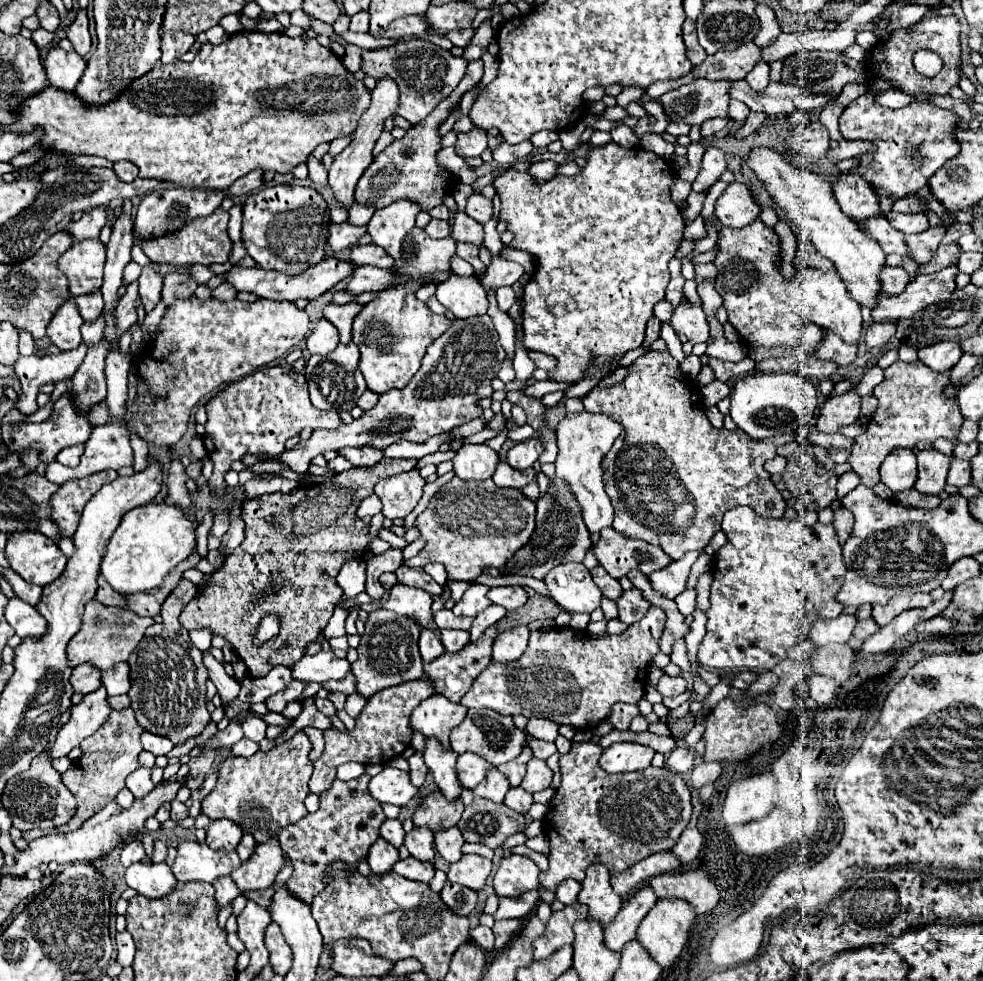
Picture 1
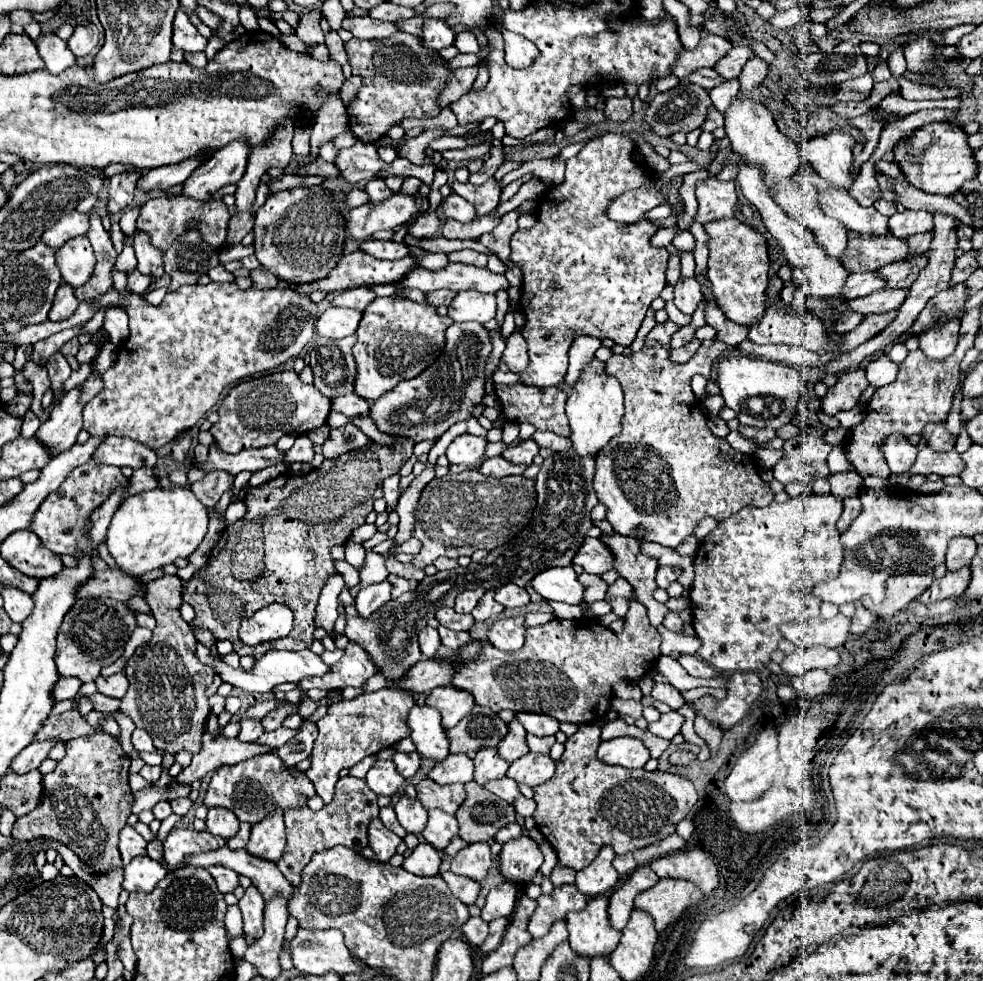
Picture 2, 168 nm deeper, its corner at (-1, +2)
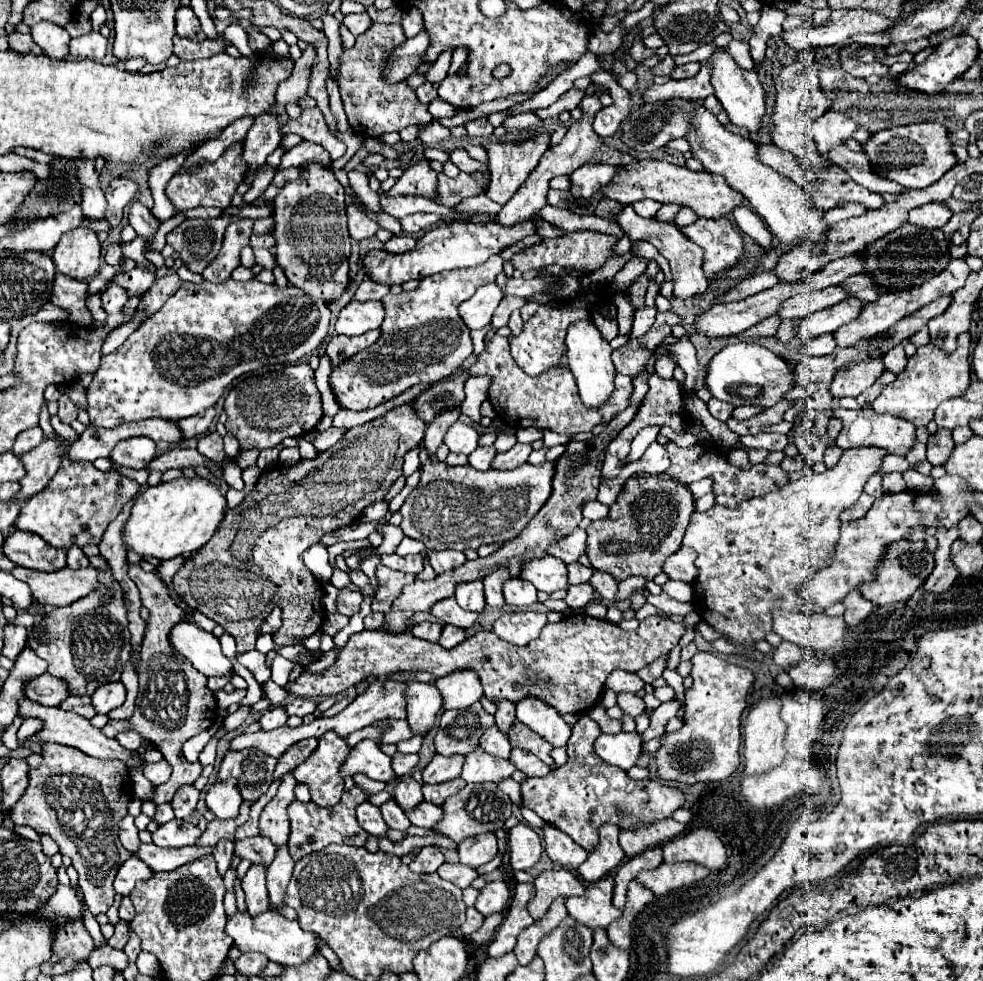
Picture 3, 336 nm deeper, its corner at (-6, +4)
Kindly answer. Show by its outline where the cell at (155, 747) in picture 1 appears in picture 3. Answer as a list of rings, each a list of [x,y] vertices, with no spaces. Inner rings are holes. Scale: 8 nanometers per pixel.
[[[128,730],[128,732],[118,732],[116,736],[118,744],[124,746],[126,750],[138,750],[142,746],[142,736],[136,734],[134,730]]]

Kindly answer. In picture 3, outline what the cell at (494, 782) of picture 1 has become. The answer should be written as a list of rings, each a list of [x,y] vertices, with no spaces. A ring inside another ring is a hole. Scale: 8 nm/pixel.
[[[490,726],[486,728],[486,732],[480,736],[480,746],[492,754],[492,756],[500,756],[500,758],[510,758],[510,742],[508,742],[508,736],[504,732],[498,730],[498,726]]]

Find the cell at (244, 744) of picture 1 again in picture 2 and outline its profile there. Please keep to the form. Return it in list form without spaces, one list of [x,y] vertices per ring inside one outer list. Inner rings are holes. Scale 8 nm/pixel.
[[[241,720],[241,732],[237,738],[245,740],[245,742],[255,742],[263,732],[265,730],[259,720]]]

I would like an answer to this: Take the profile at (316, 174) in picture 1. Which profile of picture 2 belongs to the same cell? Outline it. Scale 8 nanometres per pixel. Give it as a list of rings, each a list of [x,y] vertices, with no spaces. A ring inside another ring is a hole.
[[[329,96],[323,108],[317,112],[311,128],[311,158],[319,158],[319,148],[327,144],[333,136],[349,132],[349,122],[345,120],[345,104],[339,96]]]

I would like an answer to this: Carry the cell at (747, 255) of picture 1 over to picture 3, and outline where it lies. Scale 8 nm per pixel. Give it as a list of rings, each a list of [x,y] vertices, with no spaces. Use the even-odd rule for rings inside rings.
[[[698,218],[694,224],[682,226],[682,234],[704,250],[702,270],[706,278],[714,278],[744,256],[742,238],[728,218]]]

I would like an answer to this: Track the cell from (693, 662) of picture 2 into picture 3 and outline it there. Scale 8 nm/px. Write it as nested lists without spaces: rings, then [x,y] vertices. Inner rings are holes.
[[[696,652],[692,686],[684,690],[684,726],[674,734],[664,734],[660,738],[660,748],[654,752],[656,778],[666,782],[716,782],[734,774],[740,766],[740,716],[746,708],[746,694],[754,682],[754,674],[738,664],[722,660],[712,652]]]

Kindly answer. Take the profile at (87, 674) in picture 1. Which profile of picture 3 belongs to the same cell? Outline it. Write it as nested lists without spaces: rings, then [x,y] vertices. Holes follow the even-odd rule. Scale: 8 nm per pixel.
[[[44,672],[38,678],[26,680],[24,696],[42,706],[58,706],[62,700],[68,698],[68,688],[66,688],[66,682]]]

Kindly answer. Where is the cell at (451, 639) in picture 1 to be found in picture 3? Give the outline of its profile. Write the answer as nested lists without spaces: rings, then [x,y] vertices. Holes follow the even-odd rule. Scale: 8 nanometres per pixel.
[[[444,626],[444,630],[442,630],[442,636],[440,636],[440,640],[438,640],[438,644],[442,646],[442,648],[454,648],[454,646],[458,646],[460,642],[464,642],[464,630],[462,628],[456,628],[456,626]]]

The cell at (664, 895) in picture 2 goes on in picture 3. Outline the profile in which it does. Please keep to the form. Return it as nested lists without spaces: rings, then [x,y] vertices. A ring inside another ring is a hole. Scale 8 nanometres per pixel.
[[[674,862],[662,864],[658,870],[642,870],[638,872],[638,882],[650,888],[656,896],[664,896],[676,888],[690,886],[698,880],[704,880],[710,870],[706,866],[698,866],[694,862]]]

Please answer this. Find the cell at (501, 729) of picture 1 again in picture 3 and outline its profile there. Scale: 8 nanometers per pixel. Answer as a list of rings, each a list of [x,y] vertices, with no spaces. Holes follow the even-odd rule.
[[[480,702],[468,706],[466,710],[446,710],[440,720],[440,730],[434,736],[436,752],[442,756],[468,754],[478,746],[478,734],[494,724]]]

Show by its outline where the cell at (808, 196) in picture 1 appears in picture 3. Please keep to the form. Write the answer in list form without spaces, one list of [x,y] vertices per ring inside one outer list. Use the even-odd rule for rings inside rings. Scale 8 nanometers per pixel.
[[[716,48],[714,54],[702,62],[710,68],[712,72],[712,86],[714,86],[714,96],[720,100],[724,110],[728,112],[728,118],[732,124],[744,126],[750,132],[756,132],[760,128],[760,118],[764,114],[764,88],[758,82],[756,70],[744,70],[736,64],[736,60],[726,52],[726,48]]]

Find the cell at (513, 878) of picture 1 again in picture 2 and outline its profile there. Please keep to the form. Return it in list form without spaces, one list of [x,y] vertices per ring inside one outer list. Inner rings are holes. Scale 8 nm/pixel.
[[[527,834],[507,842],[499,854],[499,870],[505,876],[505,880],[521,886],[531,884],[541,864],[543,854]]]

